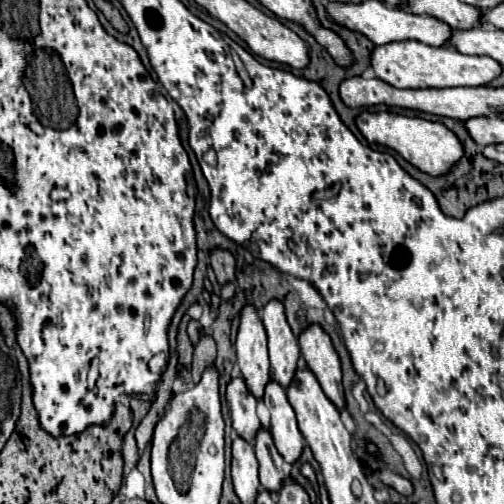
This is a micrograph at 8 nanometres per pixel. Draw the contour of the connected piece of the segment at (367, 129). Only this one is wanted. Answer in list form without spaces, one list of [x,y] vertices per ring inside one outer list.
[[[362,112],[356,118],[356,126],[370,144],[380,144],[380,146],[392,148],[406,162],[410,162],[412,166],[416,166],[418,170],[422,170],[430,176],[442,176],[442,174],[450,172],[450,168],[454,164],[458,164],[458,160],[464,156],[462,142],[442,122],[430,122],[424,118],[400,116],[400,114],[390,114],[390,112],[376,112],[376,114]]]

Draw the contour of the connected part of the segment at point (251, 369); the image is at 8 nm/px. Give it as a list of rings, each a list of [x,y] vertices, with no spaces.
[[[252,306],[242,310],[242,322],[236,336],[238,368],[246,382],[246,388],[254,398],[262,398],[266,384],[270,382],[270,362],[266,348],[266,330]]]

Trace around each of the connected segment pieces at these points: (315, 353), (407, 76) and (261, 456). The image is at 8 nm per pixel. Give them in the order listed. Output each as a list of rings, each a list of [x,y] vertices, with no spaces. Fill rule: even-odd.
[[[312,324],[302,330],[298,342],[300,342],[300,352],[308,370],[316,376],[328,400],[338,410],[344,410],[346,398],[344,398],[344,388],[342,388],[340,360],[330,342],[330,336],[318,324]]]
[[[416,40],[392,42],[376,46],[372,52],[372,70],[376,78],[394,88],[456,88],[456,86],[486,86],[502,74],[502,66],[490,56],[466,56],[450,46],[432,48]]]
[[[260,430],[254,442],[254,450],[256,450],[256,458],[260,462],[260,484],[262,490],[274,494],[280,492],[284,480],[286,480],[286,462],[284,458],[278,454],[274,440],[270,436],[268,430]]]

